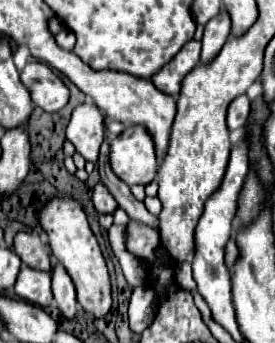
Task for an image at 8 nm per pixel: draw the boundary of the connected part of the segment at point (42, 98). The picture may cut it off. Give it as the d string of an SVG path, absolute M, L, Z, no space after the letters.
M30 62L20 74L20 80L30 90L32 102L44 112L58 112L70 98L66 84L42 62Z

